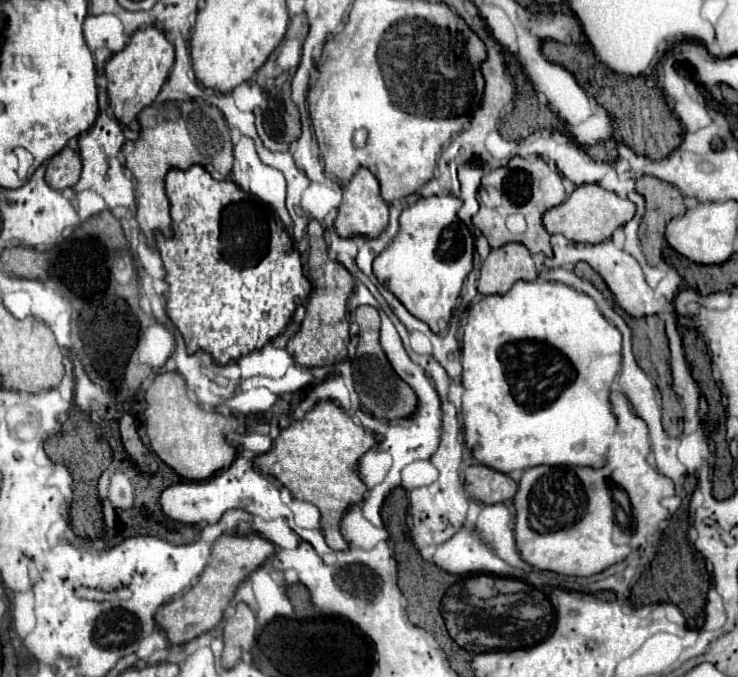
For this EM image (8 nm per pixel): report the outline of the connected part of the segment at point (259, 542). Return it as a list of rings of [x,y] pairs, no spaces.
[[[253,533],[247,537],[221,535],[213,545],[211,561],[201,573],[199,581],[187,593],[183,593],[181,597],[163,605],[161,611],[157,611],[155,619],[161,625],[161,629],[165,629],[169,641],[173,645],[183,645],[195,639],[197,635],[215,629],[223,619],[223,611],[233,599],[237,585],[245,581],[259,565],[263,565],[273,555],[275,555],[275,545],[269,539],[261,537],[259,533]]]

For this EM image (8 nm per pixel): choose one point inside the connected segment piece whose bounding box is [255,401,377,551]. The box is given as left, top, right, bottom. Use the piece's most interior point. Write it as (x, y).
(316, 459)

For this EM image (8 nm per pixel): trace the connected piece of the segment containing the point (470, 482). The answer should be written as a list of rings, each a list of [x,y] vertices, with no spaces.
[[[471,465],[465,471],[465,489],[471,499],[495,505],[511,499],[517,493],[517,483],[487,465]]]

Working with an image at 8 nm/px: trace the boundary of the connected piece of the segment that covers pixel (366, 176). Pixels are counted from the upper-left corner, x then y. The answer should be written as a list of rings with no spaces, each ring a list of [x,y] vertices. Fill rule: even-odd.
[[[365,167],[357,169],[357,173],[351,179],[351,183],[343,189],[343,201],[339,205],[339,215],[335,219],[337,235],[339,237],[363,235],[363,237],[371,237],[373,239],[373,237],[379,237],[387,229],[387,223],[389,223],[389,207],[381,199],[379,183],[377,183],[375,175]]]

